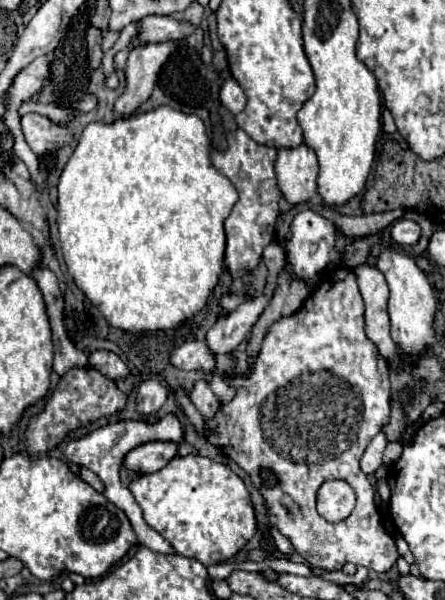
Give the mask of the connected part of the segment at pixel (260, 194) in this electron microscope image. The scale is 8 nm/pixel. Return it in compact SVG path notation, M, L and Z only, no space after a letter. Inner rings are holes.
M242 129L228 133L228 149L226 151L212 151L210 159L212 165L226 175L240 199L236 201L232 213L224 221L226 229L226 265L228 269L238 275L244 269L254 269L262 259L262 249L274 241L274 223L278 217L278 201L282 199L276 175L274 175L274 163L276 163L276 149L260 145L252 141Z

